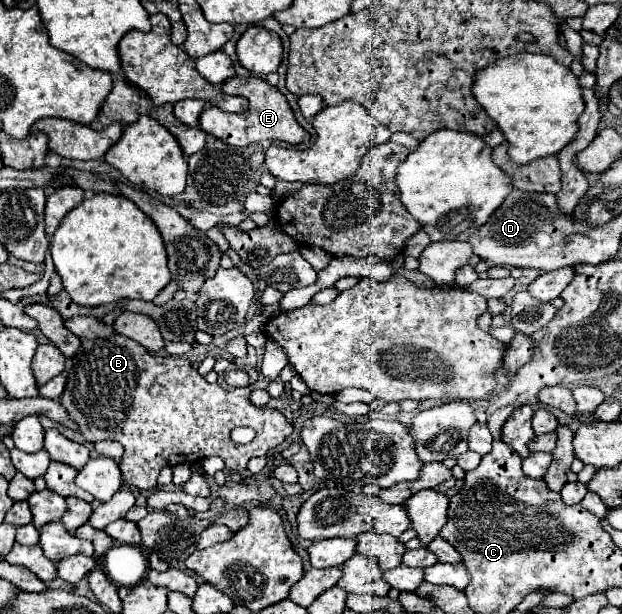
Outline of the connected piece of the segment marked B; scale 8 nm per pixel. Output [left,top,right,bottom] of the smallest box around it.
[61,335,293,489]

